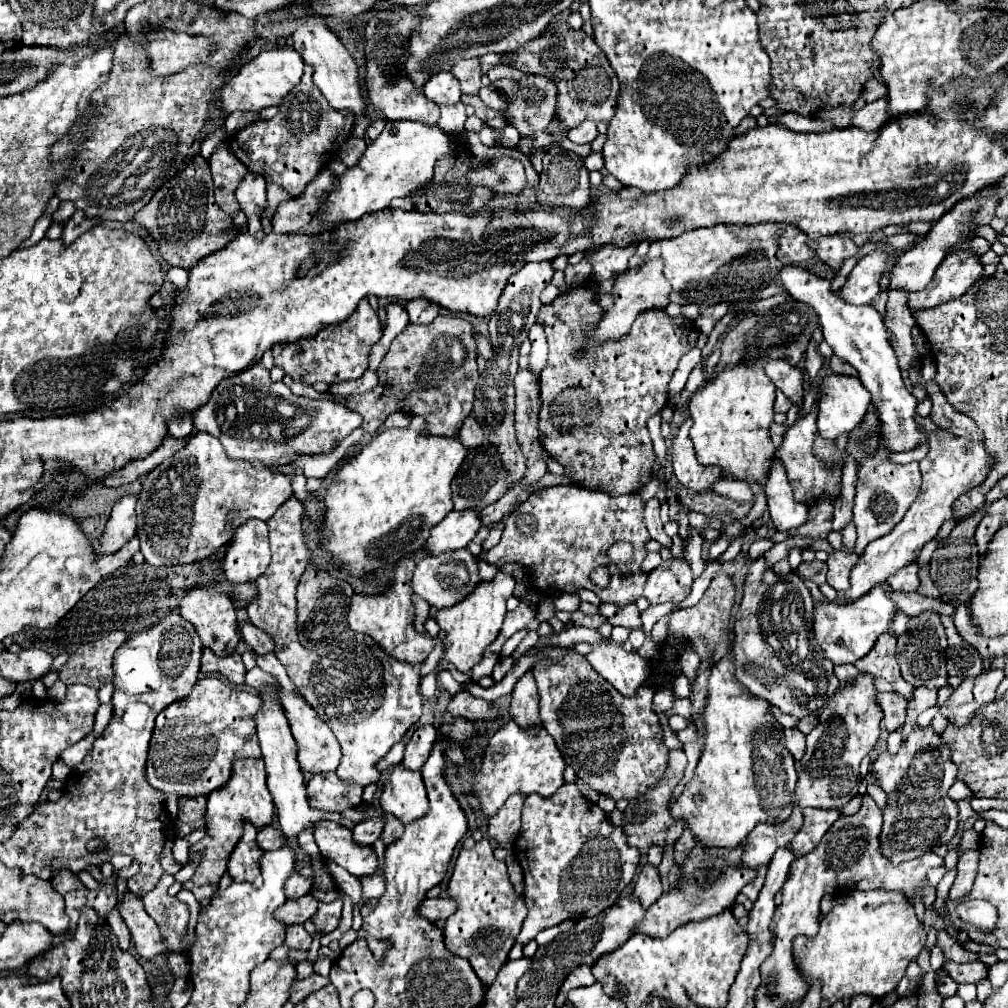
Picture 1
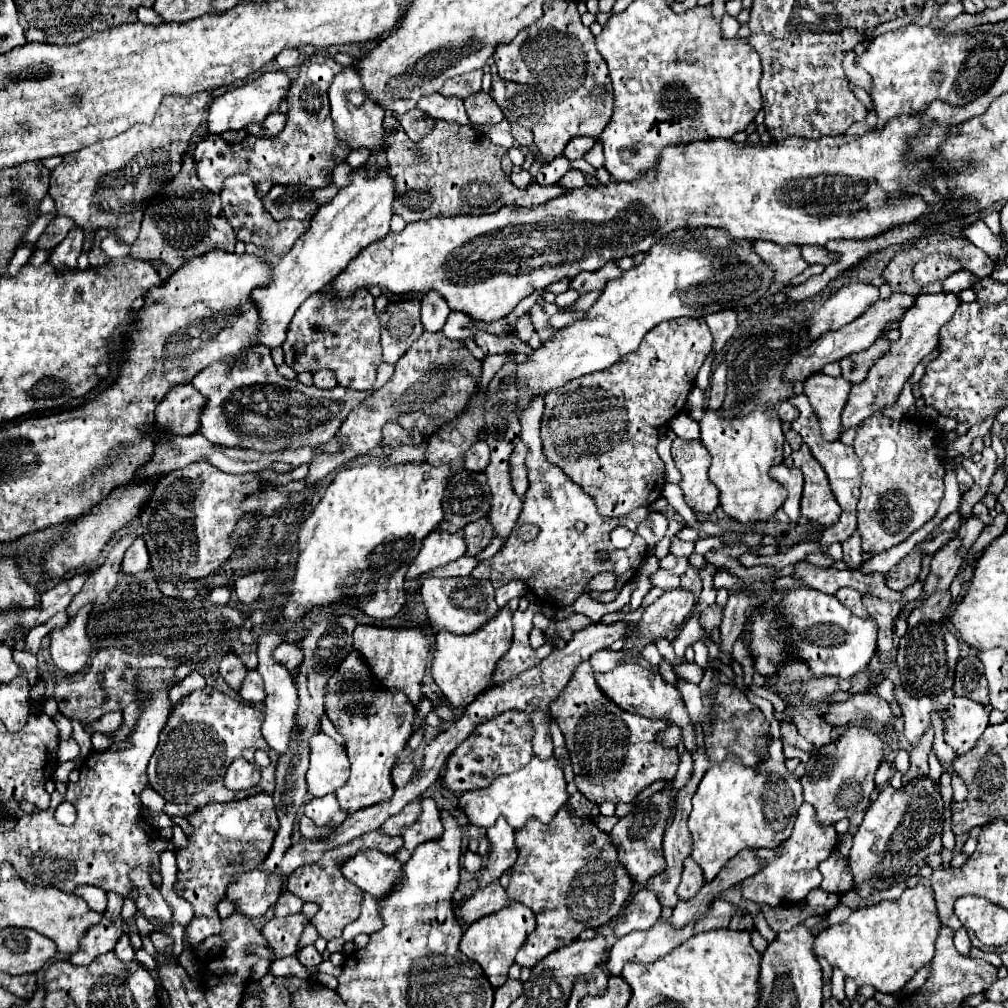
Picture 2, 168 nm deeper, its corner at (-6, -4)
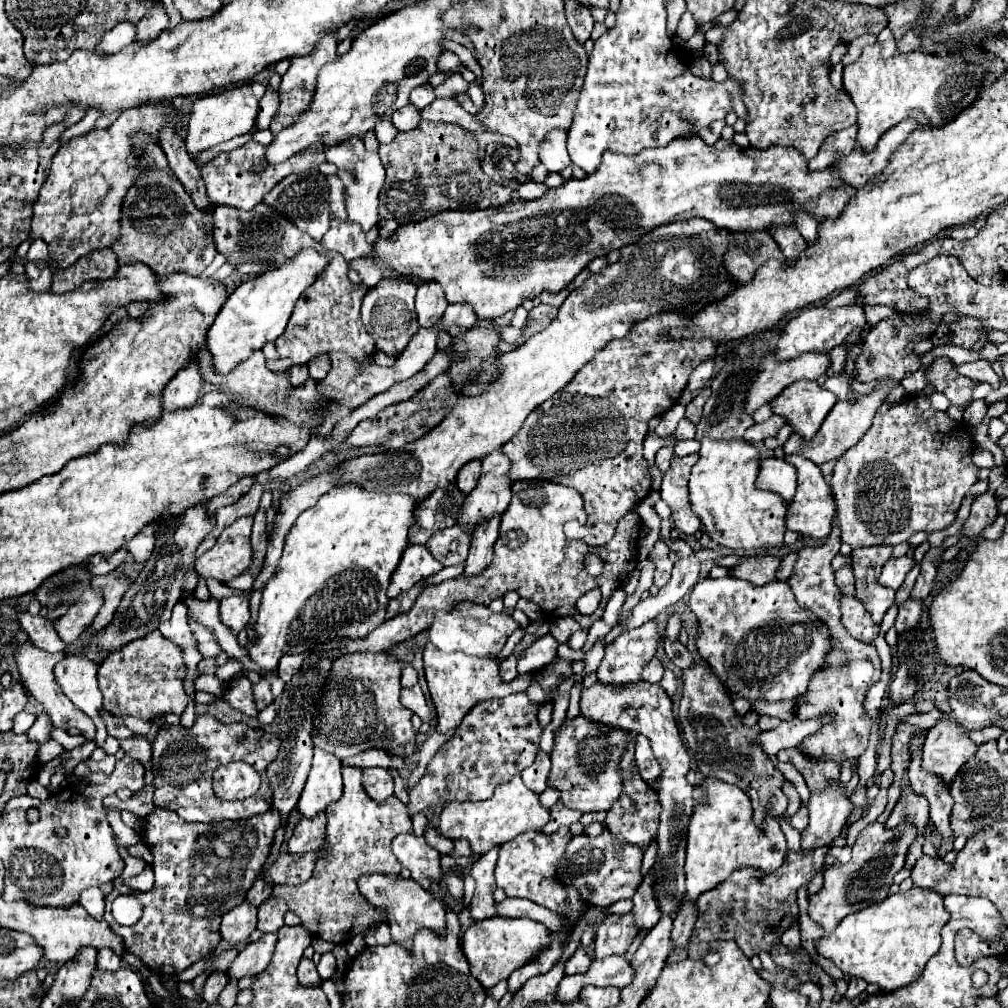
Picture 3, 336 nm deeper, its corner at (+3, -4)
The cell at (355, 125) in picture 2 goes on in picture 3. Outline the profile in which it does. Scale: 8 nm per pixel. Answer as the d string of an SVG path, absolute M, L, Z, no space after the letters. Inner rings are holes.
M351 139L341 145L327 147L325 157L329 163L333 163L339 169L337 177L343 181L343 187L345 187L345 209L347 209L349 221L359 223L365 231L375 227L379 223L379 199L377 197L385 181L385 167L381 165L379 155L367 151L361 139Z

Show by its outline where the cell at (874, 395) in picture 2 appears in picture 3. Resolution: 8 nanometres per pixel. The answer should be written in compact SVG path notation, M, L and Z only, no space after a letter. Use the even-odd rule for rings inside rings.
M881 379L881 387L877 391L873 391L871 395L857 395L857 401L855 403L849 403L849 401L837 401L835 407L831 409L831 413L825 417L817 437L813 437L811 441L803 441L799 439L799 435L791 435L787 439L787 443L783 445L783 451L785 455L791 455L791 453L797 453L797 455L803 455L807 459L813 459L815 465L821 465L825 461L835 461L839 459L849 447L853 447L861 437L863 433L867 433L871 421L873 421L873 415L877 413L877 409L883 405L883 399L885 395L897 385L897 381L893 379Z

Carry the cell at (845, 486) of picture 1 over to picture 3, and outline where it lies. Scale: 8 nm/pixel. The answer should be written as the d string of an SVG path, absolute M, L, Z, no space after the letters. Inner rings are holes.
M843 567L835 573L835 583L843 591L843 595L853 595L855 597L855 581L853 581L853 571L851 567Z

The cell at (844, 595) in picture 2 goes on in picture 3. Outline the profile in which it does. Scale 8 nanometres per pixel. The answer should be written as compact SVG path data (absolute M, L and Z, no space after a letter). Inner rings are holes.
M841 597L841 611L843 611L843 627L851 633L851 637L863 641L863 643L873 643L873 639L879 633L879 627L873 623L871 613L863 607L863 603L855 597Z

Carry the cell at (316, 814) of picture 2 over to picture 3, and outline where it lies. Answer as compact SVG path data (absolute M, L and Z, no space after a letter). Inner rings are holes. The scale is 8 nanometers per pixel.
M317 815L315 819L301 819L289 839L289 853L303 855L309 851L319 851L325 837L325 815Z

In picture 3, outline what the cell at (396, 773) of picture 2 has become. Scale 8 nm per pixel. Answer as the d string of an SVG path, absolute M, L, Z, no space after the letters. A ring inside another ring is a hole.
M383 767L363 769L363 787L373 801L385 801L393 795L393 777Z

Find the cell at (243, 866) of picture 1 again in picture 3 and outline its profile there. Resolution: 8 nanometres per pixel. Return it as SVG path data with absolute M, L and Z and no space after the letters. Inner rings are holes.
M243 901L239 907L223 915L221 939L225 939L229 945L243 945L255 929L257 929L257 909L249 901Z

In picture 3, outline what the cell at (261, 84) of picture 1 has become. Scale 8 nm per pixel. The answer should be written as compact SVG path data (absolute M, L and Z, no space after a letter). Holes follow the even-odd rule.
M247 83L241 87L233 87L223 93L217 93L217 95L199 97L191 107L191 117L189 117L189 125L187 125L185 143L187 143L189 157L195 159L197 153L201 153L217 143L223 143L237 135L249 133L257 119L257 111L259 111L257 103L263 97L263 93L265 93L265 83Z

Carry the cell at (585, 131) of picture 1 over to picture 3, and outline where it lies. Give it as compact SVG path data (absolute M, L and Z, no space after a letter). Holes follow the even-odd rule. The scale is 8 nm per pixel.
M553 129L547 133L547 141L543 141L539 149L539 161L547 171L561 171L563 167L571 165L567 153L567 129Z

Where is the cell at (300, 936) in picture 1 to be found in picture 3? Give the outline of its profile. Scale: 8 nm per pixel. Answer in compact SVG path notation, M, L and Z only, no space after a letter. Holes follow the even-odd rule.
M301 959L299 969L297 969L297 977L299 977L301 985L307 985L307 987L319 987L321 985L321 977L319 977L315 963L311 959Z

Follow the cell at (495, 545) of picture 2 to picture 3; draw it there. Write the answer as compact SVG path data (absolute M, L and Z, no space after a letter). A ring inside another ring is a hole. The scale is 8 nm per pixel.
M464 563L444 567L438 573L432 575L426 580L425 587L440 584L445 580L457 578L459 576L462 576L463 573Z

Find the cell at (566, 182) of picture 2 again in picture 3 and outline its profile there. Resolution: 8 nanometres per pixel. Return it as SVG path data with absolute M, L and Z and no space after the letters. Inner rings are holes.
M521 183L515 193L521 193L521 199L535 199L539 195L543 195L547 191L547 187L543 183Z

